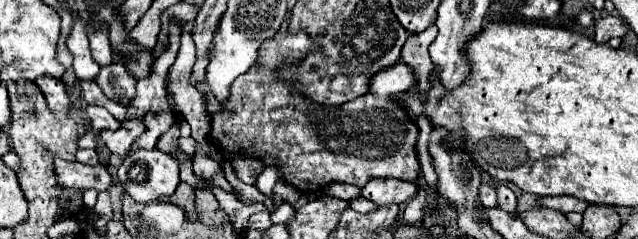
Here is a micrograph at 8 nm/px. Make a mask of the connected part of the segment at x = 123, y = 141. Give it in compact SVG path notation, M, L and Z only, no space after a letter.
M128 120L124 122L116 132L110 132L110 130L104 130L100 134L102 142L106 144L106 148L114 154L128 154L132 150L132 144L138 140L138 136L146 130L144 122L142 120Z

